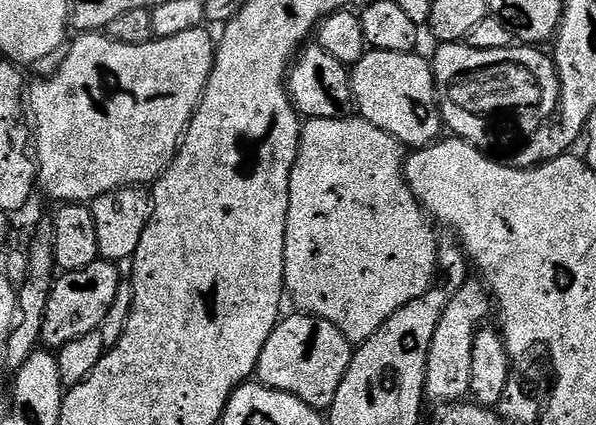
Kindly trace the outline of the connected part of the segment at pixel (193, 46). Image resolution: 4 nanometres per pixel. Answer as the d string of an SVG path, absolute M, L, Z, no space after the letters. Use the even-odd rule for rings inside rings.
M205 28L179 32L179 36L170 38L154 38L151 42L116 42L105 32L81 32L76 37L77 39L73 38L68 43L67 49L64 51L65 59L58 64L57 71L50 78L35 83L30 90L29 87L27 90L27 114L31 119L31 142L35 147L37 164L36 185L39 187L40 193L42 190L47 197L54 198L54 203L57 204L71 202L89 204L94 198L103 196L112 190L145 188L156 182L177 155L177 148L181 145L181 139L185 137L189 121L193 119L193 114L196 112L198 104L201 103L201 97L205 95L205 85L213 67L215 53L214 35L212 38Z

